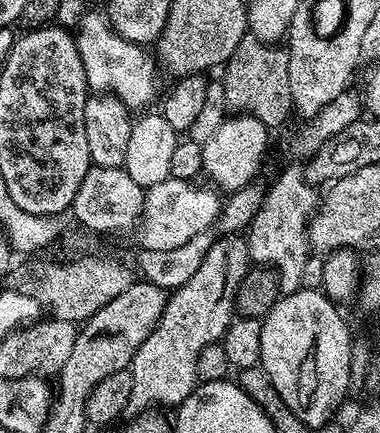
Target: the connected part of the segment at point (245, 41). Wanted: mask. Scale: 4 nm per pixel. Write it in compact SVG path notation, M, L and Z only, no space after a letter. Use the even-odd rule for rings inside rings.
M246 35L235 47L231 59L223 66L225 72L225 101L234 114L245 114L261 120L265 126L281 125L293 113L289 54L280 44L260 41Z

